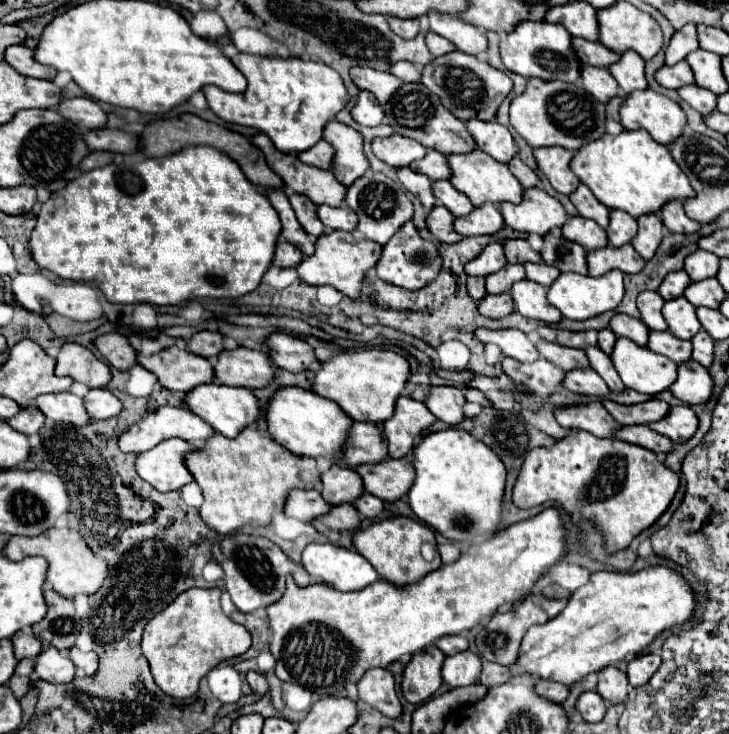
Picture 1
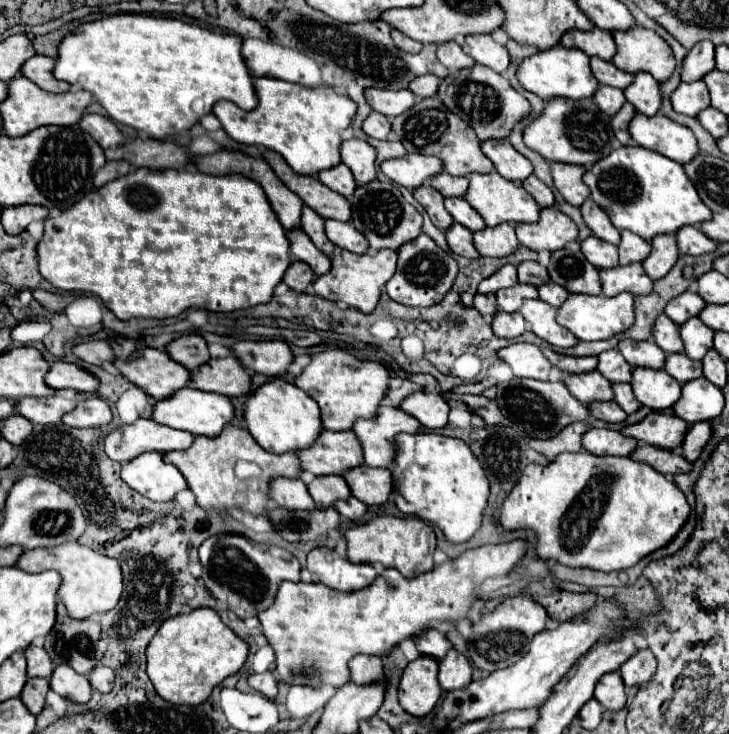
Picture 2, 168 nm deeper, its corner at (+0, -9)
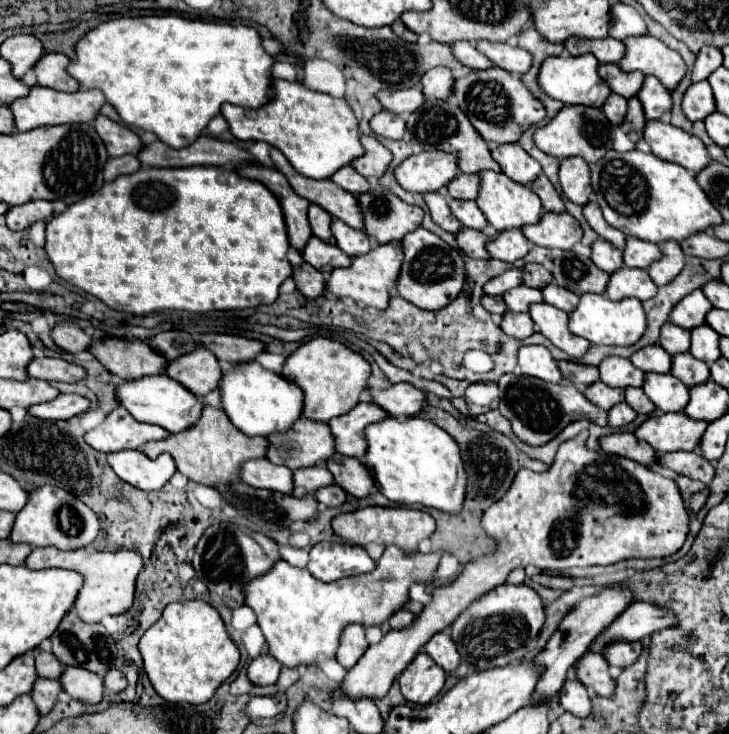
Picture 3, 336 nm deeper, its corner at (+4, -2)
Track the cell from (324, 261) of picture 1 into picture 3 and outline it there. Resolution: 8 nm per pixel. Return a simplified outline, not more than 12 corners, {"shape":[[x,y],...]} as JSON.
{"shape":[[400,242],[336,268],[326,290],[384,310],[400,274]]}

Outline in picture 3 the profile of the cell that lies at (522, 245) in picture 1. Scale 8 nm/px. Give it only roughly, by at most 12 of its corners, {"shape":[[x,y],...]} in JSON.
{"shape":[[526,264],[522,280],[530,288],[552,282],[552,274],[542,264]]}

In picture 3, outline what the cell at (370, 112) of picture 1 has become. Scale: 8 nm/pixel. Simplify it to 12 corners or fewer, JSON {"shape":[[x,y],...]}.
{"shape":[[382,110],[370,120],[378,136],[400,140],[404,116]]}

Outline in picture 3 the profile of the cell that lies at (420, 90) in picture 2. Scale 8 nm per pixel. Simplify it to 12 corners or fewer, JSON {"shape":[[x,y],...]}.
{"shape":[[432,68],[420,84],[428,100],[446,100],[454,76],[448,68]]}

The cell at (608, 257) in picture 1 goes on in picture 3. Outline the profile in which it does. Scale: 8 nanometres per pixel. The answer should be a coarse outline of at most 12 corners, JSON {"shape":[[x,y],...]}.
{"shape":[[628,266],[610,274],[610,300],[648,300],[656,284],[646,270]]}

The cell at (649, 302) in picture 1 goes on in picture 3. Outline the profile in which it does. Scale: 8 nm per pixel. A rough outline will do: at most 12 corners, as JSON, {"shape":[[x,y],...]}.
{"shape":[[666,322],[658,342],[672,356],[690,348],[690,330]]}

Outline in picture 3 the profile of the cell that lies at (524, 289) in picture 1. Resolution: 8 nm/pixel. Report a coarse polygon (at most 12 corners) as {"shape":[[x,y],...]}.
{"shape":[[546,304],[530,306],[540,334],[572,360],[590,342],[570,334],[568,314]]}

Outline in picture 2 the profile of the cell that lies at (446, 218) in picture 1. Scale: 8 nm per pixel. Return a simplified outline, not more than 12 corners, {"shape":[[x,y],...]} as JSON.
{"shape":[[454,223],[446,231],[452,253],[478,259],[472,231]]}

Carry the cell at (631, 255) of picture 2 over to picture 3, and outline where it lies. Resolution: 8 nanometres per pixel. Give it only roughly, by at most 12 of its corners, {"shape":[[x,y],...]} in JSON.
{"shape":[[626,238],[624,264],[648,268],[660,248],[640,238]]}

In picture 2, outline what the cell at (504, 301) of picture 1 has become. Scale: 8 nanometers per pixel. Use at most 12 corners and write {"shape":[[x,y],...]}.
{"shape":[[496,313],[494,335],[516,339],[526,331],[520,313]]}

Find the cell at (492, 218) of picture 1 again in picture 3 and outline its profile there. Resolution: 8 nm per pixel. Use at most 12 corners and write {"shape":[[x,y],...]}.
{"shape":[[502,230],[486,250],[492,258],[512,264],[532,244],[520,230]]}

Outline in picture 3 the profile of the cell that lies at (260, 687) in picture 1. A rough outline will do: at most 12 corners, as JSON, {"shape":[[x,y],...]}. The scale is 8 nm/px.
{"shape":[[270,654],[258,656],[248,666],[256,686],[276,684],[280,664]]}

